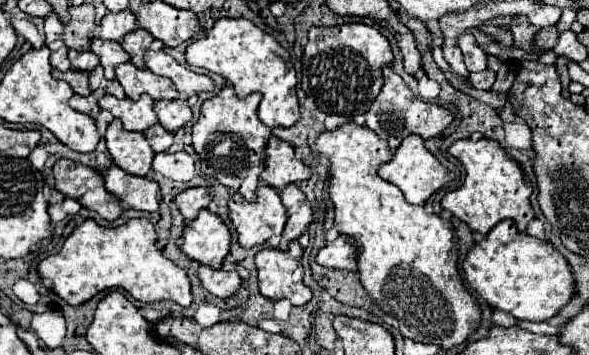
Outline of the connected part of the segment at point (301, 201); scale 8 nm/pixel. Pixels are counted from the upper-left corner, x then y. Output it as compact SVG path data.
M295 183L287 185L281 191L281 201L287 209L287 225L285 225L279 247L285 249L289 241L299 239L305 233L305 229L313 221L313 211L311 211L311 205L309 205L307 197L303 195L303 191Z

